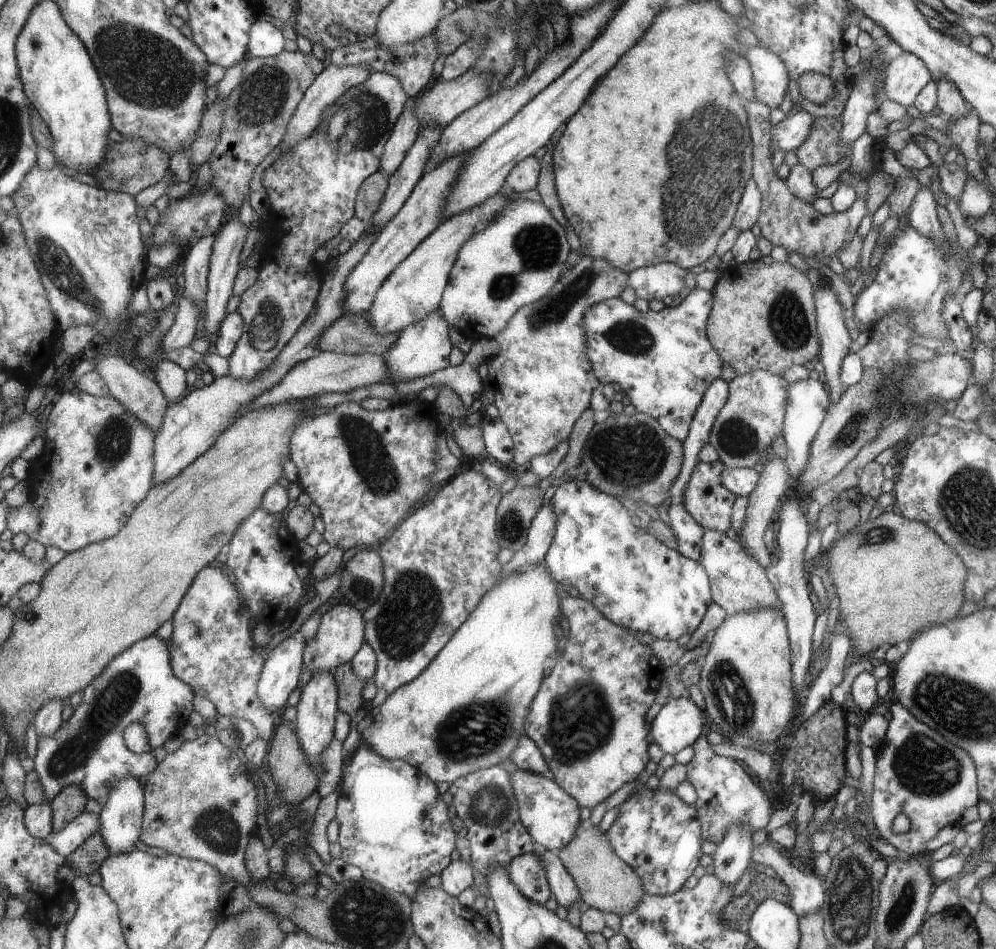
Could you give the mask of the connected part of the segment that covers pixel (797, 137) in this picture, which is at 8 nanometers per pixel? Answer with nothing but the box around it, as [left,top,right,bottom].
[770,112,815,153]

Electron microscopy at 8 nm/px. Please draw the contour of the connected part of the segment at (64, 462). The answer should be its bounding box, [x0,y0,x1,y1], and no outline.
[8,387,155,553]

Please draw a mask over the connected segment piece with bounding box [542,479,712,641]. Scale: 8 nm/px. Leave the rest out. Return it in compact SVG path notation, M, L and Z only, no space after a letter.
M571 479L559 484L549 503L554 515L554 530L542 563L553 580L562 586L574 586L579 596L595 604L605 618L628 630L675 641L684 634L691 635L697 629L712 603L708 574L697 561L667 549L642 526L635 528L631 524L631 513L615 497L600 492L586 481Z

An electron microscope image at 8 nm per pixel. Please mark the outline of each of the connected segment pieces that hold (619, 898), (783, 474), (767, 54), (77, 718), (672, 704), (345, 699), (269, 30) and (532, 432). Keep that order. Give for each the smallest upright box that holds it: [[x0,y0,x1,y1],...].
[[556,821,643,918],[734,451,790,569],[743,46,788,109],[34,634,193,807],[649,698,703,755],[332,663,366,717],[246,16,284,58],[482,255,627,467]]

